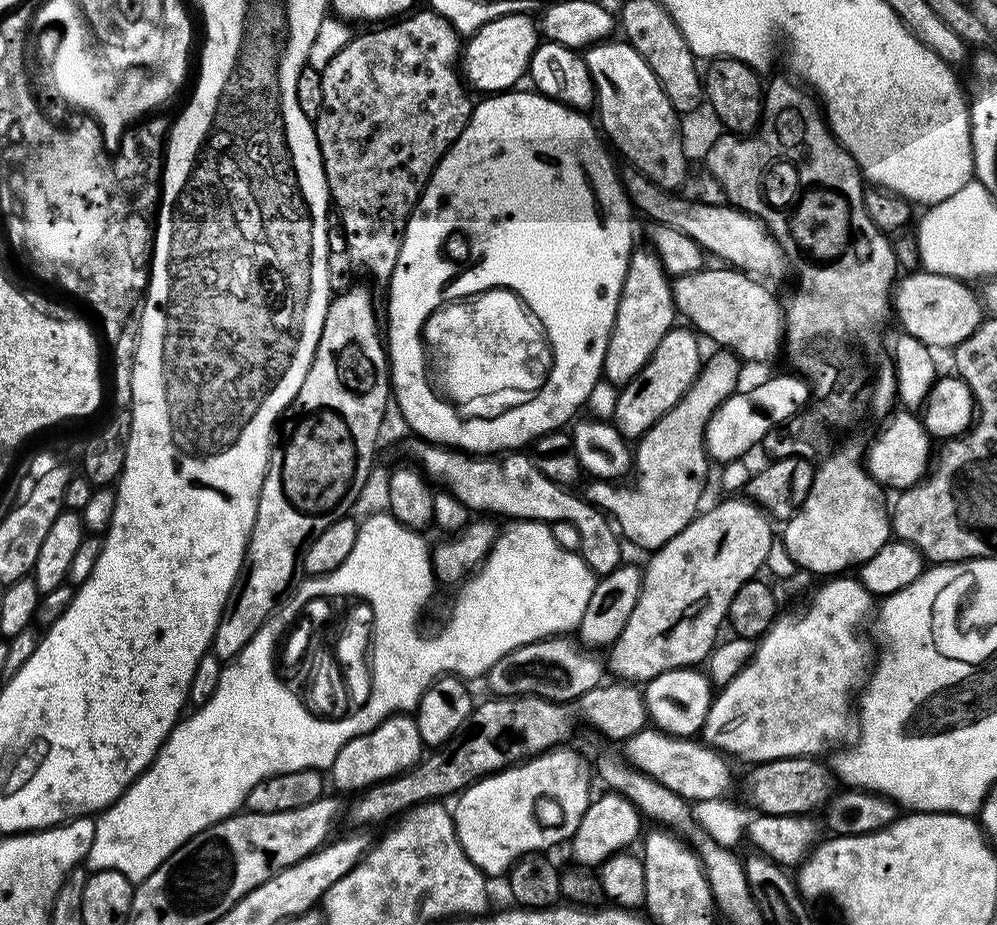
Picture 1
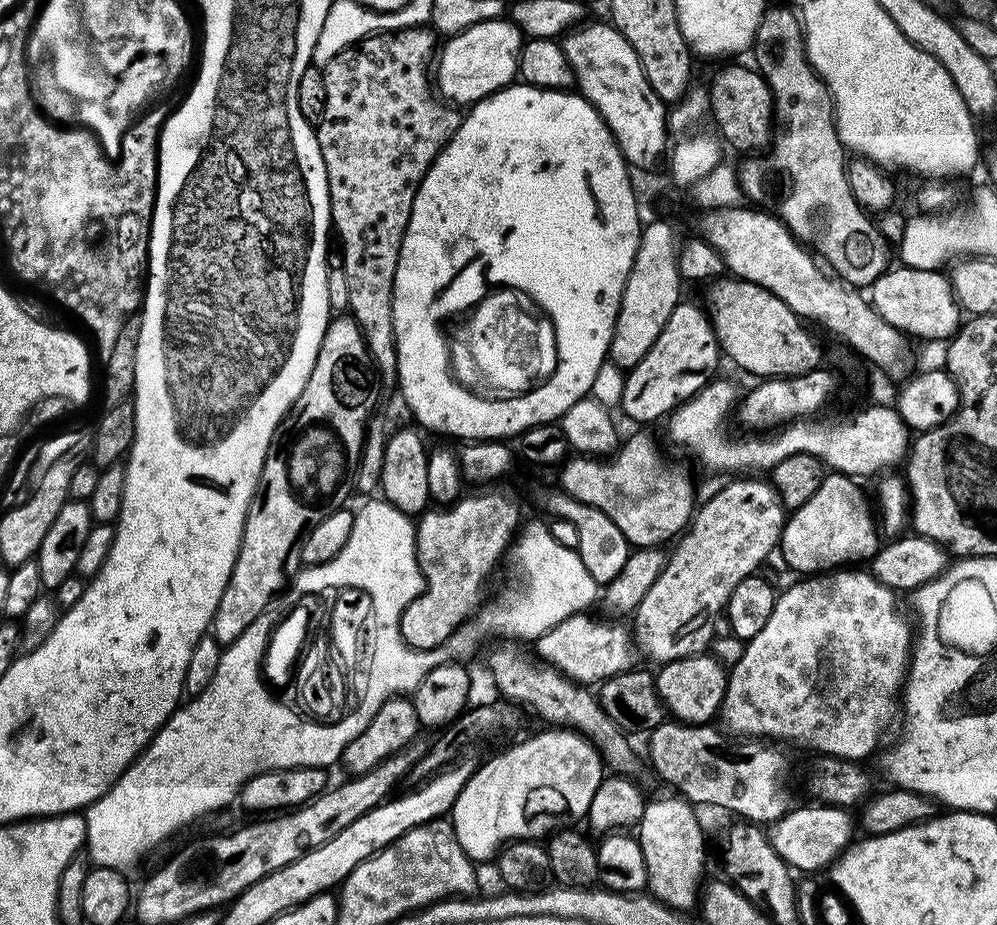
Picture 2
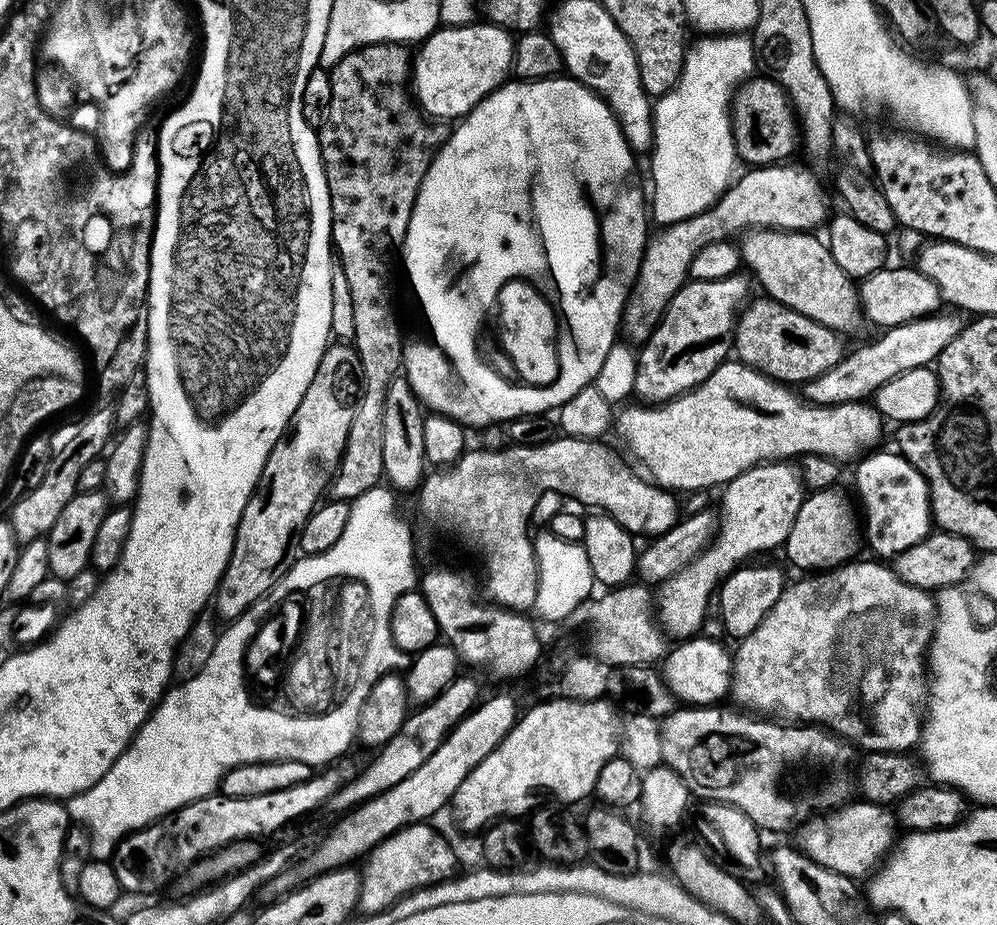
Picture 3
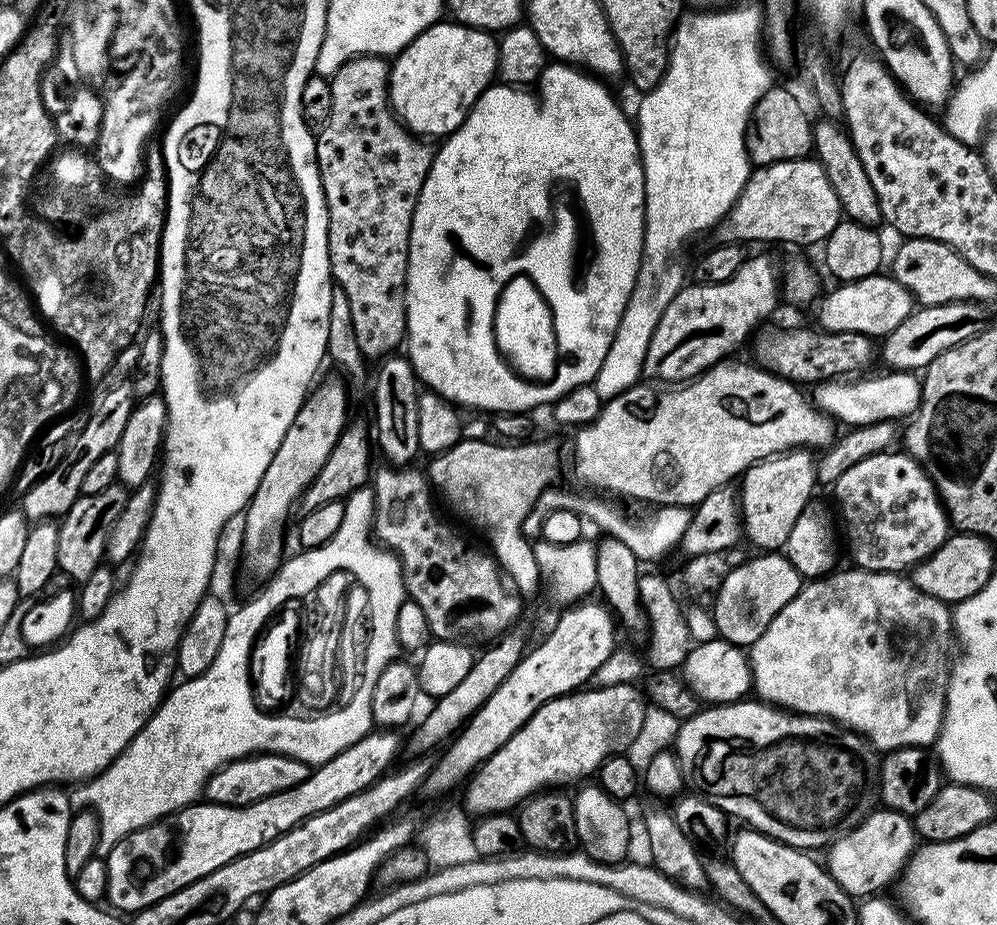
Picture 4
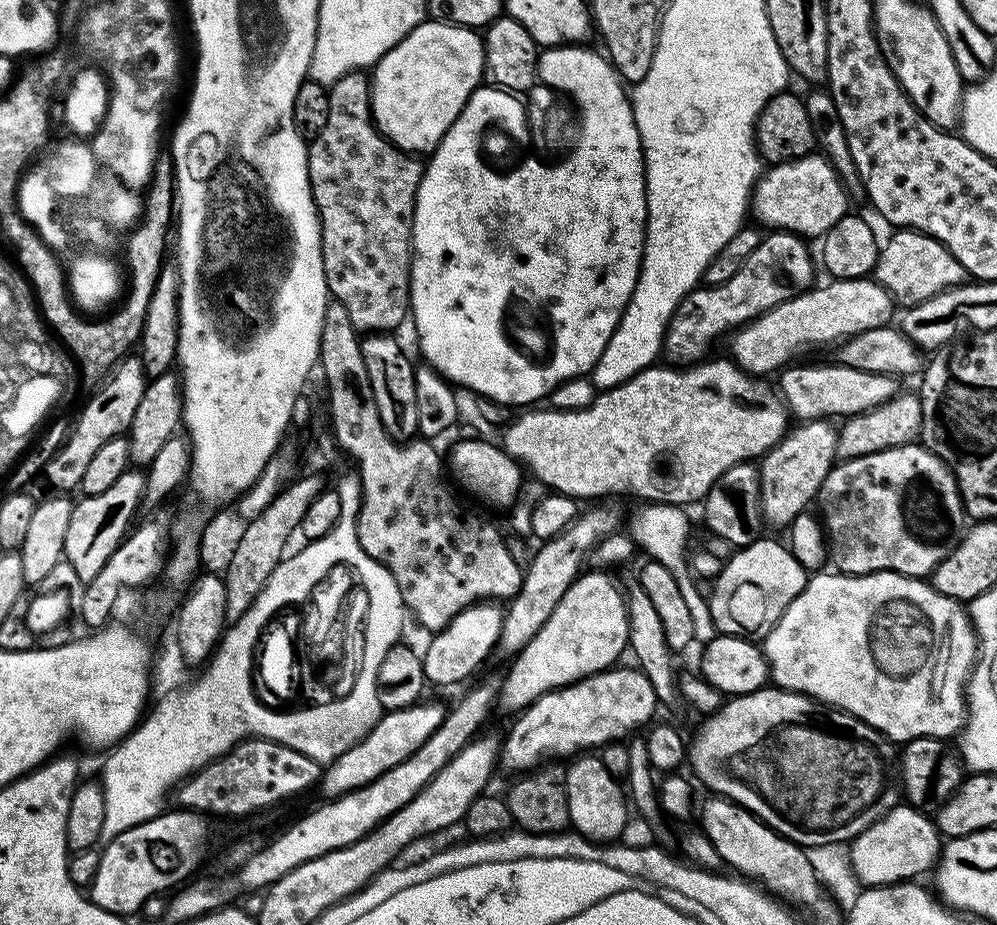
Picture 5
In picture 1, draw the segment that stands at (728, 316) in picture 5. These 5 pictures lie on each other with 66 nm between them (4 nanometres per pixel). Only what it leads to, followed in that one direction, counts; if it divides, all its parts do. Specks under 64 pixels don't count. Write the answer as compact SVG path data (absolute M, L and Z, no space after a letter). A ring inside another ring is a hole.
M673 326L658 343L651 358L638 370L628 384L616 393L616 405L612 420L614 425L628 442L635 442L654 426L665 414L683 398L686 390L696 381L702 367L700 344L697 333L691 327Z

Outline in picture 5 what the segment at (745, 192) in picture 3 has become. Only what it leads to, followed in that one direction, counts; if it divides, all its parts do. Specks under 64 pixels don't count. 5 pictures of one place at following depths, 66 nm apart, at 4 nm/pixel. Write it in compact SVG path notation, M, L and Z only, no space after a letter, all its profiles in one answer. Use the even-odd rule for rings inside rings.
M823 155L803 156L791 162L780 162L759 177L750 201L751 211L772 230L794 232L801 238L823 237L849 211L849 193L837 172Z

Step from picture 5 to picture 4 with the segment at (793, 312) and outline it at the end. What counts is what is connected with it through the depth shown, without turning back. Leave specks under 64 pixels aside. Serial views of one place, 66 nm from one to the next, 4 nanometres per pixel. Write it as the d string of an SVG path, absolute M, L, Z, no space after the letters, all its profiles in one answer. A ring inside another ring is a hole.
M877 274L861 280L841 283L829 296L821 295L816 316L826 332L857 332L863 336L883 338L890 335L914 311L914 297L891 275Z

